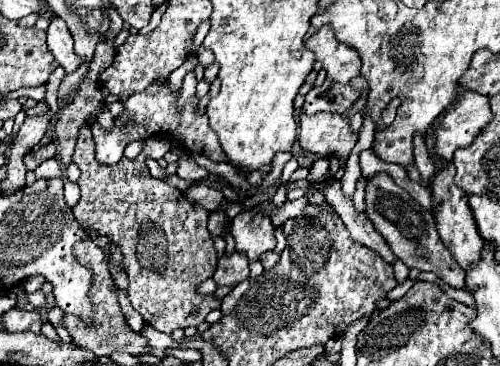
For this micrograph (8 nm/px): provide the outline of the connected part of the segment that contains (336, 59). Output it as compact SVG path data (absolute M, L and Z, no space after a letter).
M330 25L320 27L308 41L308 51L316 53L316 59L322 61L328 71L328 79L336 79L338 83L348 83L360 73L360 55L352 47L340 43Z

